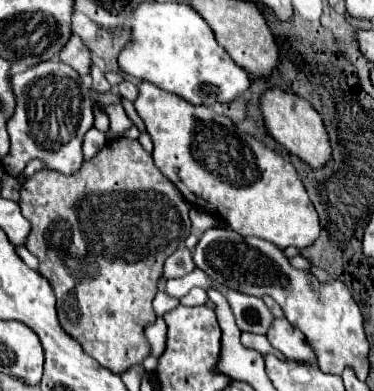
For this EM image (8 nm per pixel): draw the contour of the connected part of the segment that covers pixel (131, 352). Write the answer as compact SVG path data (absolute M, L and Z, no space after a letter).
M115 139L115 141L107 141L105 149L101 149L101 153L97 153L97 157L93 157L93 161L85 161L83 167L79 169L79 173L73 173L73 177L61 177L61 173L53 173L49 169L41 169L37 171L33 177L29 177L23 185L21 185L21 199L19 199L19 207L21 213L25 215L25 219L31 225L31 231L27 235L25 247L39 259L39 275L45 277L49 281L49 285L53 287L53 293L57 297L57 317L59 323L63 327L63 331L73 337L87 355L91 355L101 367L113 371L113 373L125 373L127 369L141 365L143 359L147 355L151 355L149 351L149 341L145 337L145 327L153 323L155 313L151 307L151 301L157 295L157 281L163 275L163 263L165 259L183 245L183 241L189 237L191 233L191 221L189 221L189 209L191 205L185 201L185 197L181 197L181 193L177 193L177 189L173 189L173 183L165 181L165 177L161 177L161 171L153 165L151 153L147 153L137 141L133 139Z

